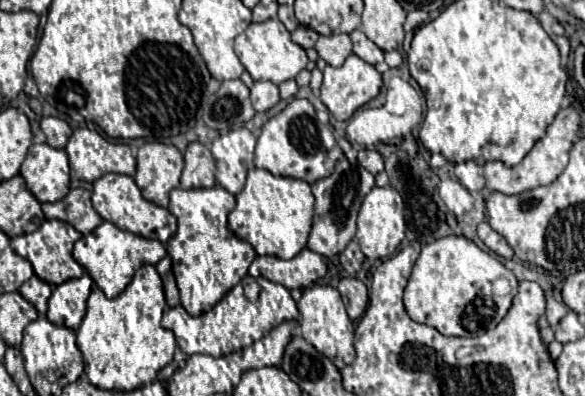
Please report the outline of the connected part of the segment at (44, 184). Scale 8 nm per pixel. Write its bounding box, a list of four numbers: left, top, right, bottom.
[21,143,69,203]

